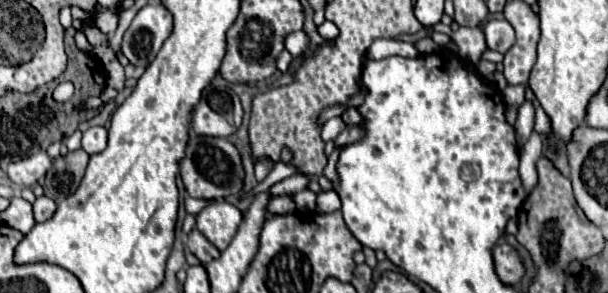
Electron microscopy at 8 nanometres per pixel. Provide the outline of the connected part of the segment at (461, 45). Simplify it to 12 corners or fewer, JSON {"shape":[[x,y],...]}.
{"shape":[[439,22],[433,30],[448,34],[466,62],[480,62],[488,48],[480,28],[460,28]]}

